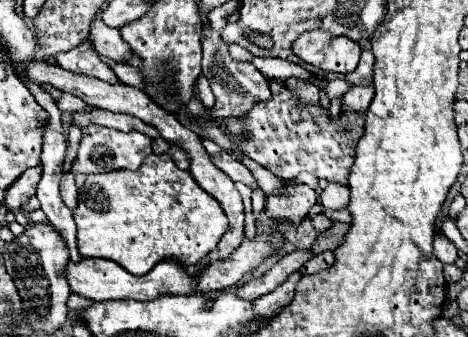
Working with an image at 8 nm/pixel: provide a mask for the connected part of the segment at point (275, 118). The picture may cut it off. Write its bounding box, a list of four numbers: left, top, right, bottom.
[226,80,364,184]

